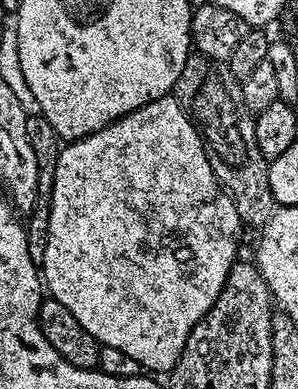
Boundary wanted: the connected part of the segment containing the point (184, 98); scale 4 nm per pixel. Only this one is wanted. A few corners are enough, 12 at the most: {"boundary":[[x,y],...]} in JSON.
{"boundary":[[193,52],[174,96],[245,226],[278,206],[225,62]]}

